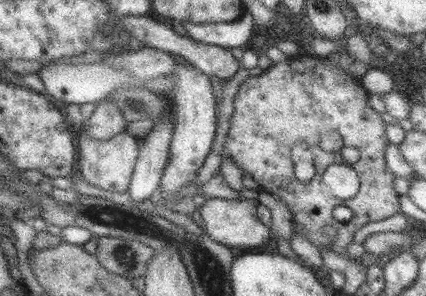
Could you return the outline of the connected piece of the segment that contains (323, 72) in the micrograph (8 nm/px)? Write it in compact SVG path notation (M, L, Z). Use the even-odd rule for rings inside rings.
M311 55L289 57L286 62L275 63L259 76L248 77L239 84L222 149L225 157L237 165L242 175L251 175L259 185L259 191L268 192L285 203L292 221L303 227L305 236L301 237L311 245L328 247L341 255L351 243L353 233L362 225L400 212L397 193L392 186L395 177L384 160L384 149L389 143L385 136L386 124L367 106L367 95L362 84L324 58ZM327 131L339 133L344 146L357 149L359 159L348 164L336 153L318 151L313 160L315 175L311 183L299 181L293 173L292 147L302 141L316 146L319 135ZM336 161L348 164L355 173L359 173L359 193L349 199L337 199L327 186L321 184L323 171ZM336 205L349 207L352 218L343 222L335 220L331 210ZM325 227L333 227L335 236L325 234Z

